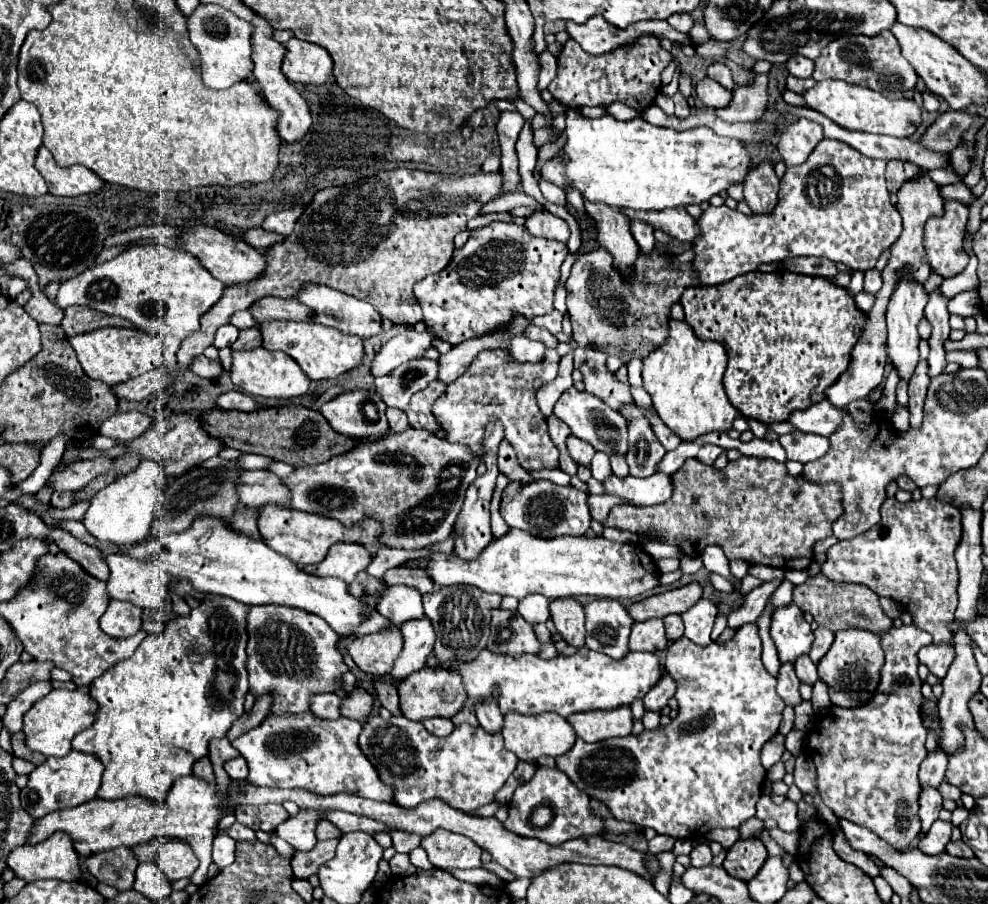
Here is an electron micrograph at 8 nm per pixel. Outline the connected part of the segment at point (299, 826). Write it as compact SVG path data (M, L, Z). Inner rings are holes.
M300 810L296 816L290 816L288 822L280 824L276 828L276 834L286 840L294 850L312 850L316 846L316 836L314 828L316 822L324 818L324 812L316 810Z

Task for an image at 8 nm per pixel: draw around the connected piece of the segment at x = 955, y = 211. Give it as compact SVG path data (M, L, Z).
M948 200L942 216L932 216L926 222L926 260L930 268L950 278L962 272L970 256L962 248L966 234L968 206L960 200Z

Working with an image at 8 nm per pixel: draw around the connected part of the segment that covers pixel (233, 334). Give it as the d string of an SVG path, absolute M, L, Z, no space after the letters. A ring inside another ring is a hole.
M228 324L228 326L220 326L220 330L216 332L216 340L214 340L214 346L216 348L224 348L224 346L232 346L238 338L238 328Z

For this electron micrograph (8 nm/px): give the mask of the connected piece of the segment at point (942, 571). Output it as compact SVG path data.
M886 498L882 506L882 520L880 524L872 526L866 534L860 534L852 540L842 540L834 544L826 556L826 562L822 564L822 572L836 582L858 582L866 584L870 590L874 590L878 596L894 598L906 612L912 614L912 624L920 630L932 634L936 646L950 644L952 630L950 624L954 622L954 610L956 610L956 544L960 544L962 534L962 522L960 522L960 510L944 504L936 498L922 498L918 502L910 500L906 504L900 504L896 498Z

